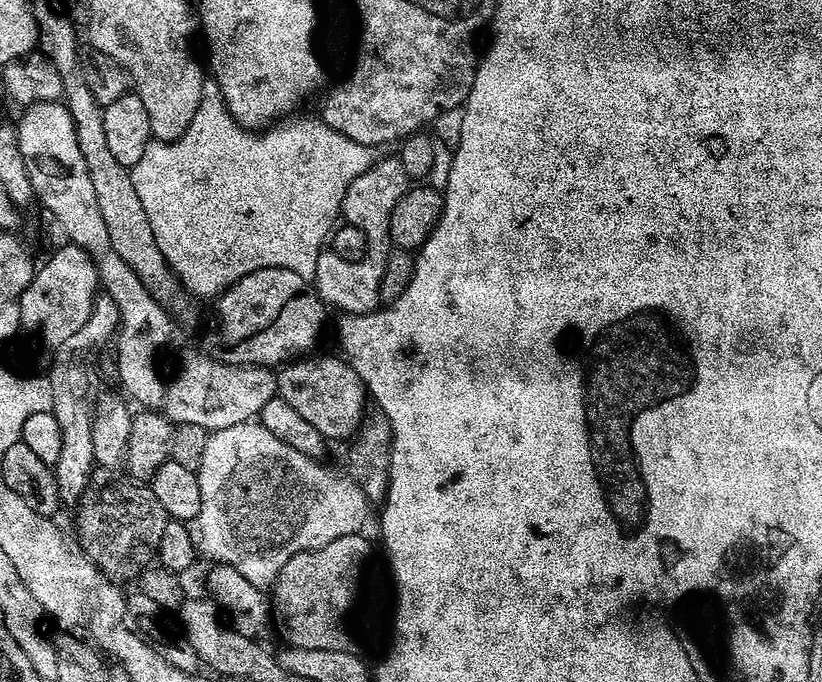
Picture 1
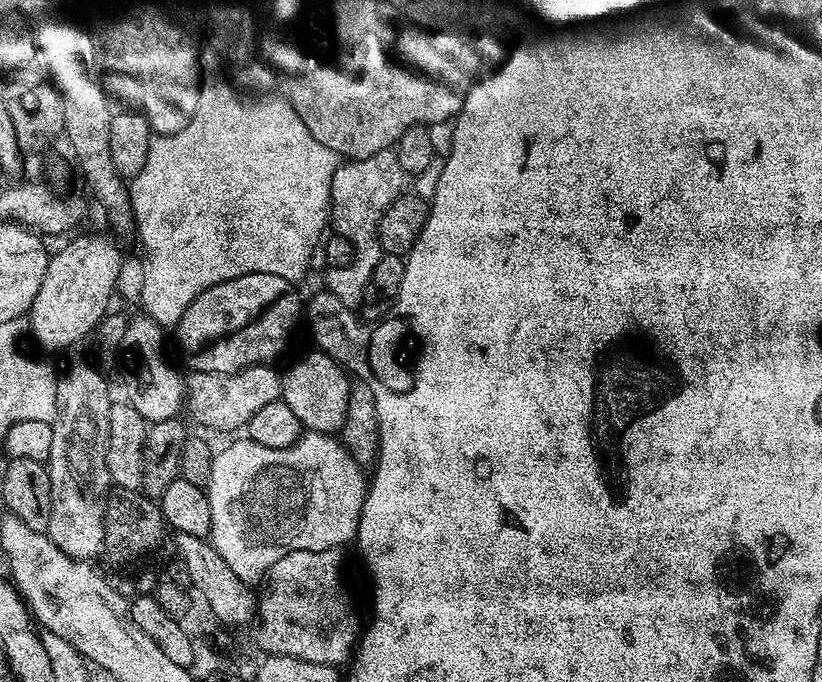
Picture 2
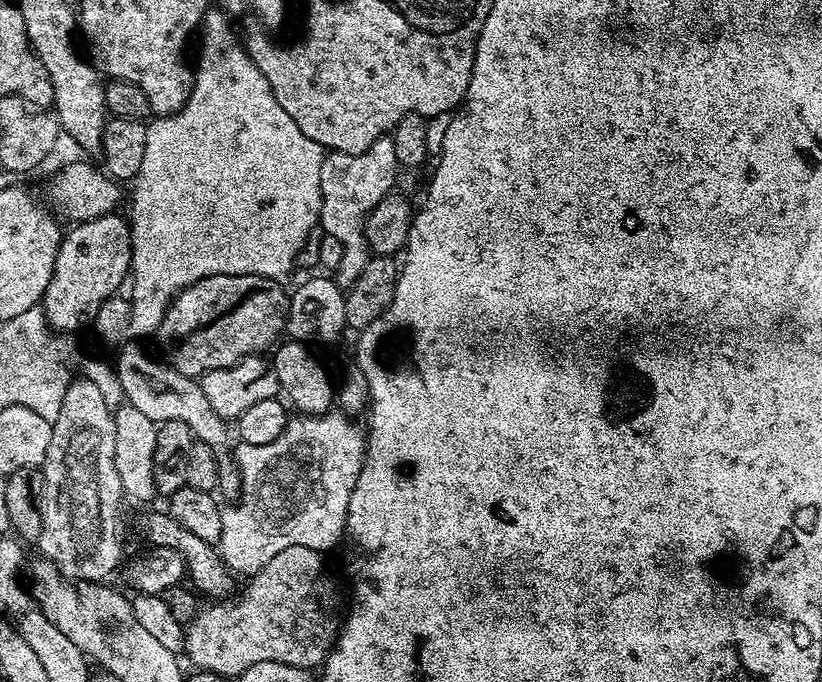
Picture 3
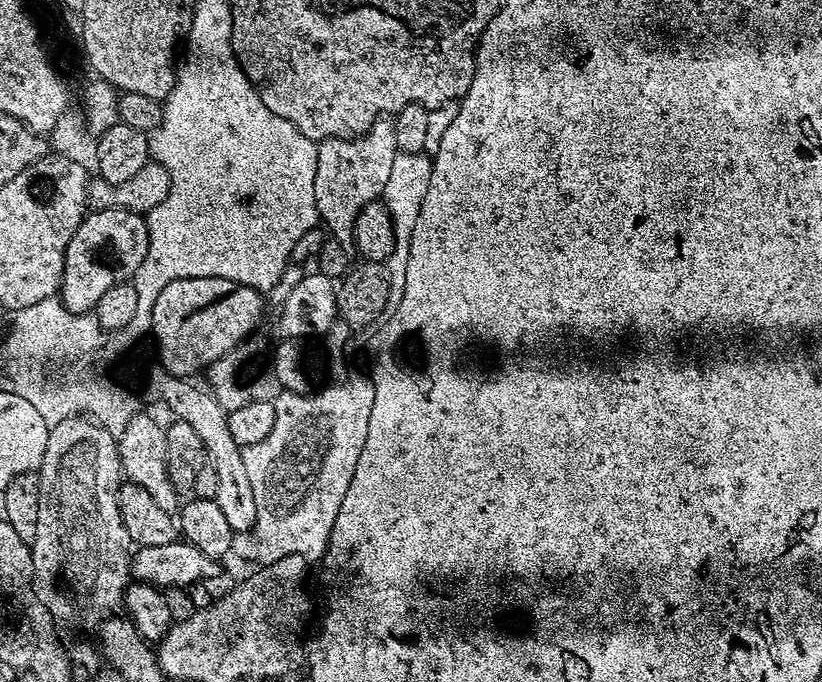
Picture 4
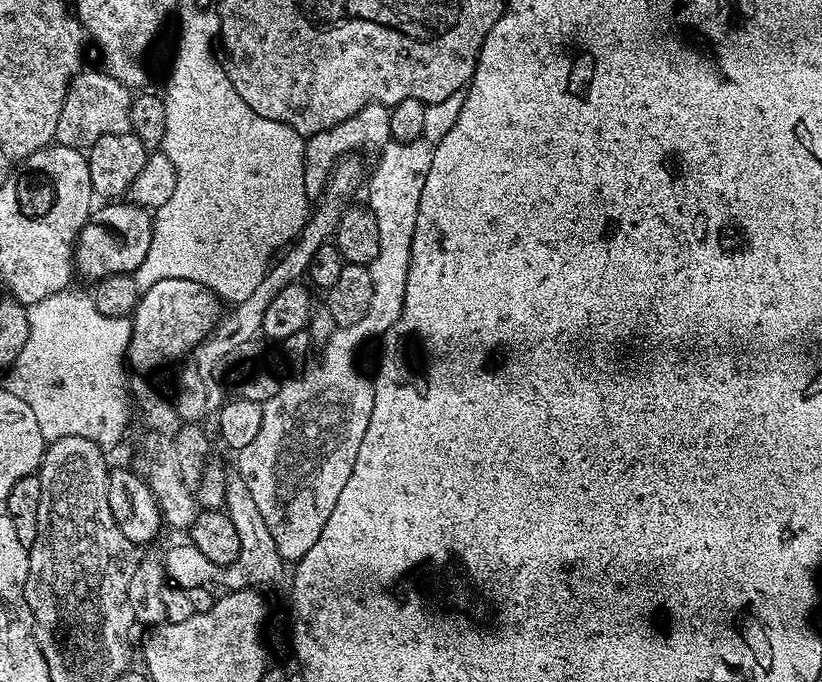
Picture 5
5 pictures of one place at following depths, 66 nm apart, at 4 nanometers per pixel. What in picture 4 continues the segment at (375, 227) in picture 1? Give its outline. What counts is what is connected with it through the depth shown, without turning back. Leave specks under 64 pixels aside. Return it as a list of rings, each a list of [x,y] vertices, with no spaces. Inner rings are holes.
[[[381,118],[377,120],[376,125],[370,129],[370,131],[365,132],[363,136],[359,138],[353,138],[351,140],[322,140],[319,141],[317,150],[316,150],[316,169],[314,170],[314,202],[316,203],[316,214],[317,217],[322,221],[322,224],[325,224],[329,228],[331,235],[338,241],[342,242],[342,246],[347,249],[353,247],[353,231],[355,228],[355,219],[358,218],[359,212],[364,206],[370,203],[369,197],[366,196],[356,196],[356,191],[359,190],[360,184],[364,184],[367,180],[372,180],[375,176],[379,178],[388,177],[390,174],[391,167],[394,166],[394,160],[397,156],[396,143],[394,142],[394,123],[391,119]]]

